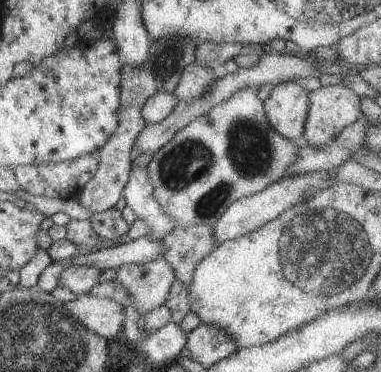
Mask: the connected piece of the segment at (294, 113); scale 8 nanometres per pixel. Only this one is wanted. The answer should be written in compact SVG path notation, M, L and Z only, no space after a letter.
M298 81L280 82L263 101L270 125L290 141L301 142L309 112L309 91Z

